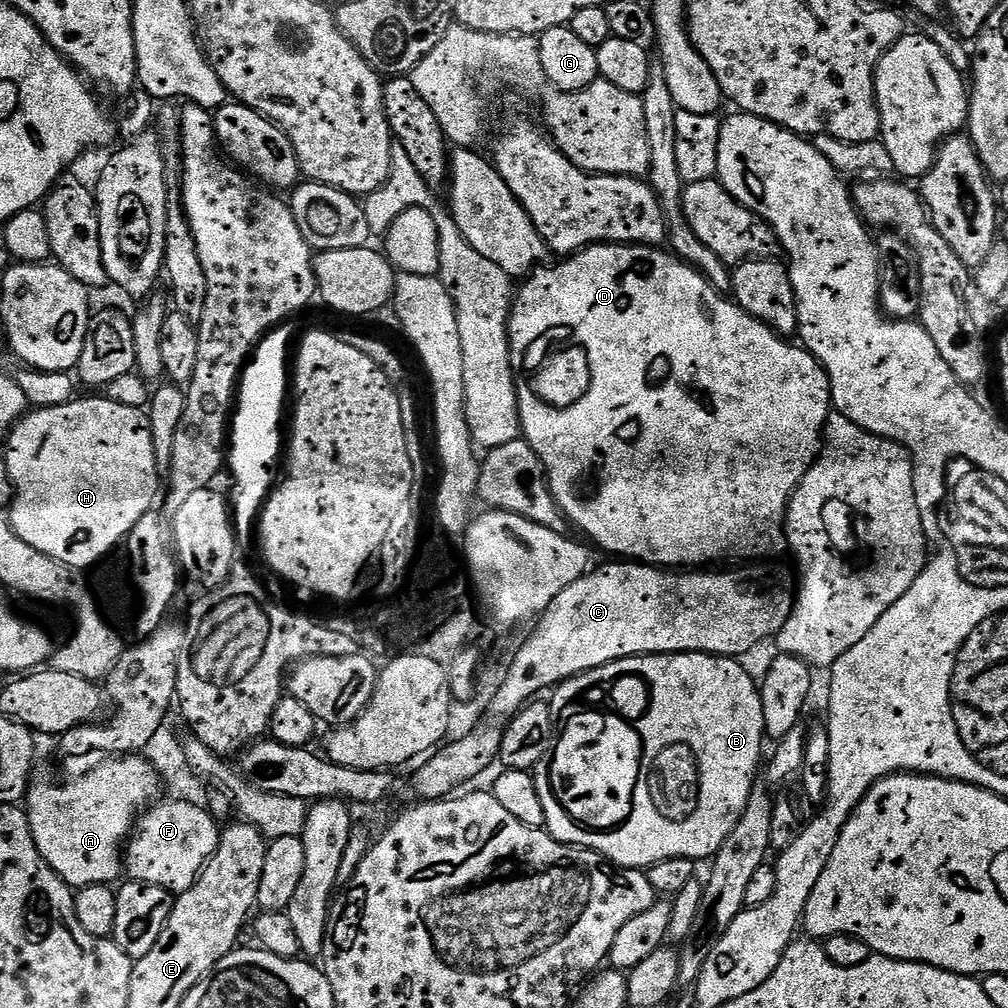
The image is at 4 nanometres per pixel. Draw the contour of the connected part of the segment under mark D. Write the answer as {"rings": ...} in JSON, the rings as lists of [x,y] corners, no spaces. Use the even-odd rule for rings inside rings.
{"rings":[[[590,244],[563,257],[561,264],[553,268],[540,268],[524,285],[517,287],[514,292],[512,311],[508,313],[508,346],[512,350],[512,374],[516,377],[516,401],[520,411],[520,431],[523,439],[538,456],[544,467],[544,477],[548,480],[548,489],[554,498],[554,502],[564,513],[565,520],[573,529],[585,532],[597,549],[609,552],[609,557],[623,558],[628,562],[651,564],[669,570],[684,570],[689,566],[708,566],[711,560],[748,560],[751,556],[764,556],[768,551],[776,552],[783,549],[786,544],[784,535],[784,517],[788,511],[788,502],[792,499],[792,493],[800,485],[800,480],[812,468],[818,459],[818,451],[822,442],[822,431],[825,421],[828,420],[832,407],[832,393],[828,372],[823,364],[808,351],[807,348],[796,342],[789,342],[785,337],[779,336],[774,330],[770,330],[762,322],[755,320],[746,310],[737,306],[735,300],[729,298],[711,285],[711,282],[691,265],[685,264],[672,252],[660,246],[647,244]]]}

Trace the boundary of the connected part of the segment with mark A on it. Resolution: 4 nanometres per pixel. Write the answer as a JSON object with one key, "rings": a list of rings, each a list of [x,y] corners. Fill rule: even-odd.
{"rings":[[[125,754],[108,758],[105,764],[97,766],[93,772],[85,774],[81,780],[68,780],[65,784],[55,784],[48,776],[33,775],[26,797],[28,825],[36,843],[38,854],[73,889],[79,890],[91,884],[111,885],[122,876],[122,849],[133,831],[138,819],[138,811],[149,807],[162,792],[162,780],[151,762],[140,754]]]}

